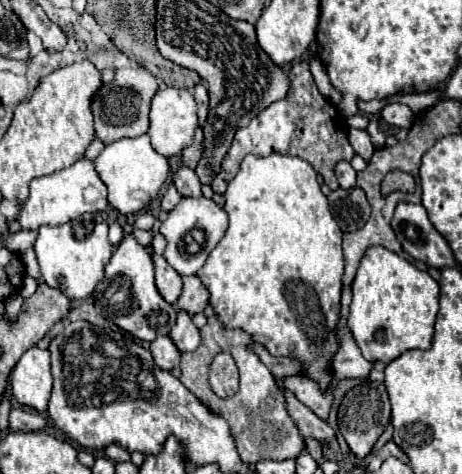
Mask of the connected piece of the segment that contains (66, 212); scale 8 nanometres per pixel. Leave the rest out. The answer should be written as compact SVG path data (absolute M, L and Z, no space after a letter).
M80 158L70 168L58 170L54 174L42 176L42 178L34 178L30 182L30 194L28 194L26 202L20 204L18 222L20 222L22 230L38 230L44 224L60 226L86 212L102 212L108 206L106 194L108 194L108 190L104 186L104 182L98 178L94 164L86 158Z

